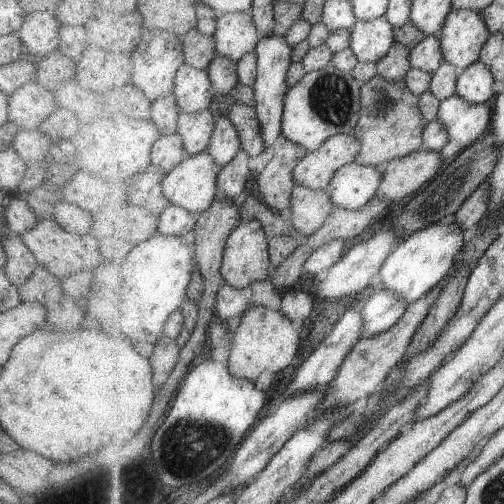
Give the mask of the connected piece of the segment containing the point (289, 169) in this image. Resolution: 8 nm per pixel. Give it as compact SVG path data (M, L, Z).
M287 140L281 148L275 150L272 159L261 172L257 180L259 192L273 211L279 213L290 210L292 193L297 184L293 172L308 153L304 147Z

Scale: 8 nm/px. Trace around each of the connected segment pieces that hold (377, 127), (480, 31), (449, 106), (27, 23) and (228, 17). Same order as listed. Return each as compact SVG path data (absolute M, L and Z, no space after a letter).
M376 75L370 82L360 86L360 112L359 123L353 134L361 142L362 150L356 162L364 166L377 166L380 162L389 162L394 159L404 158L418 152L424 146L423 136L426 124L420 110L420 96L415 95L405 85L405 80L386 80Z
M453 9L440 37L444 61L465 71L480 60L480 53L490 36L480 13Z
M454 95L441 101L438 120L447 130L450 141L467 149L489 132L492 124L491 108L487 104L470 104Z
M33 10L24 15L17 38L29 54L39 58L57 46L57 30L59 22L53 18L53 14Z
M251 11L219 14L216 24L214 40L218 56L231 58L237 63L243 56L256 51L261 36L252 18Z

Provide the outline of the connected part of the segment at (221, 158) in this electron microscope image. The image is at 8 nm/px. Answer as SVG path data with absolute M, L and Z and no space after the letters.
M229 116L218 118L214 125L212 141L208 147L208 154L213 156L216 164L223 168L230 164L242 150L240 135Z

